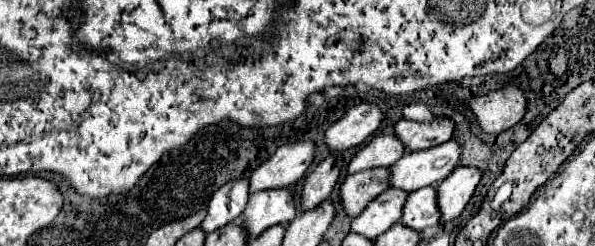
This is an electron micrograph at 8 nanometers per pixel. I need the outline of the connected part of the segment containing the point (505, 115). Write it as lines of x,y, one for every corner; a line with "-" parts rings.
505,87
471,99
471,109
485,133
499,135
517,125
527,111
527,97
519,87

